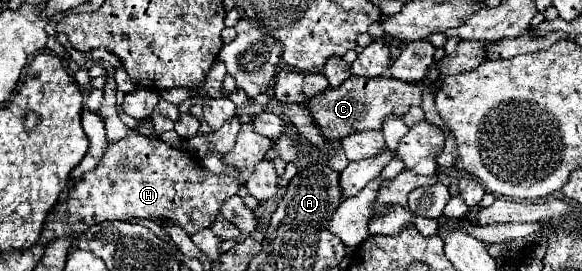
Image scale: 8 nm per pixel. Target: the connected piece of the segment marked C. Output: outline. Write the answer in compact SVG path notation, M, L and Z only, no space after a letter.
M351 76L345 84L321 92L307 104L307 108L311 110L315 122L321 126L323 136L333 140L341 138L341 134L349 134L349 130L381 130L381 124L389 114L403 116L409 106L419 106L421 90L423 82L417 82L417 86L409 86L407 82L397 82L395 78Z

